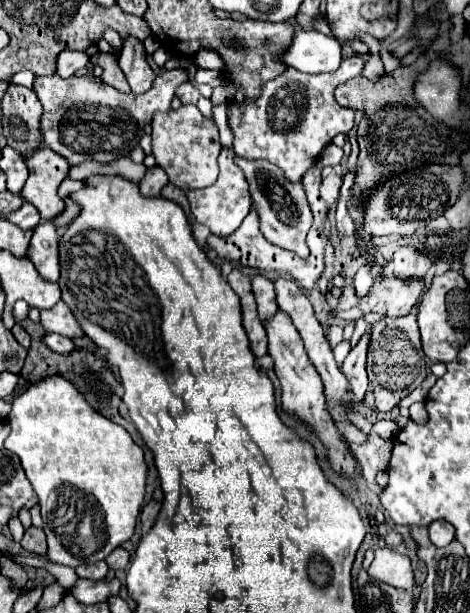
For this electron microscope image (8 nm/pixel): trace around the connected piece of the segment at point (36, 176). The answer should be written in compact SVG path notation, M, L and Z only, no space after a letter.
M39 148L27 158L29 178L21 190L21 196L37 206L41 220L51 220L65 210L65 202L59 198L57 188L67 178L71 164L65 162L57 152L49 148Z

